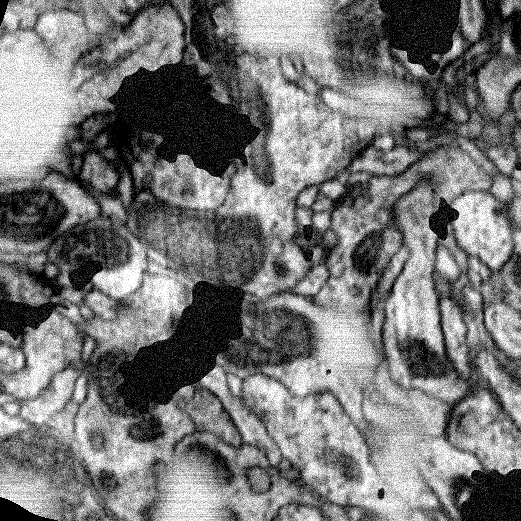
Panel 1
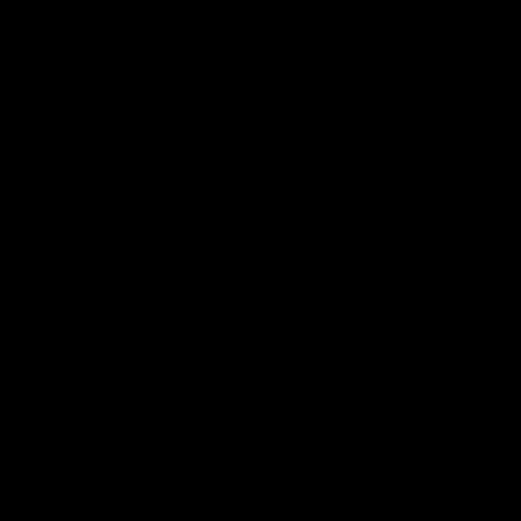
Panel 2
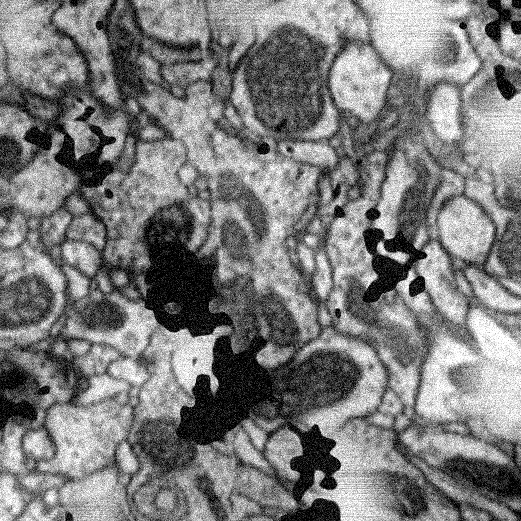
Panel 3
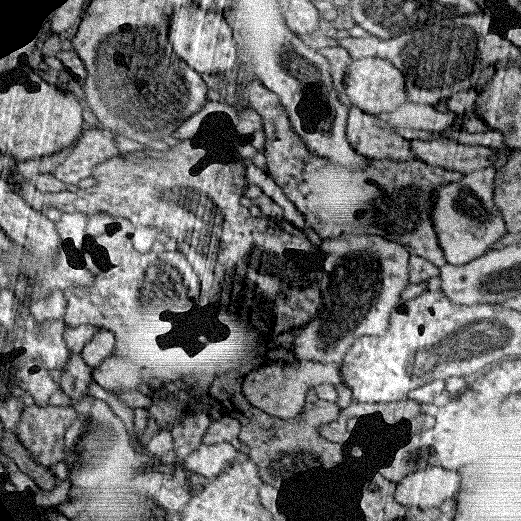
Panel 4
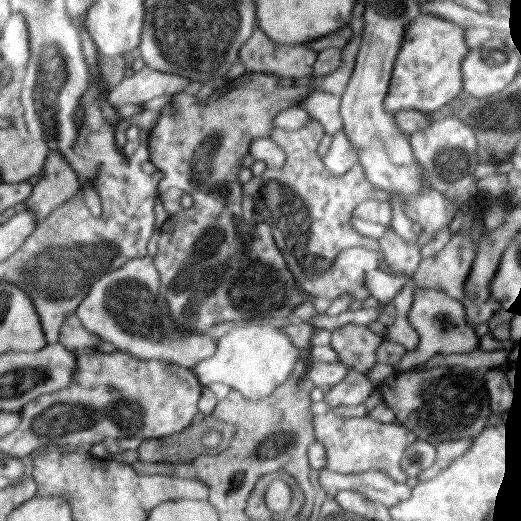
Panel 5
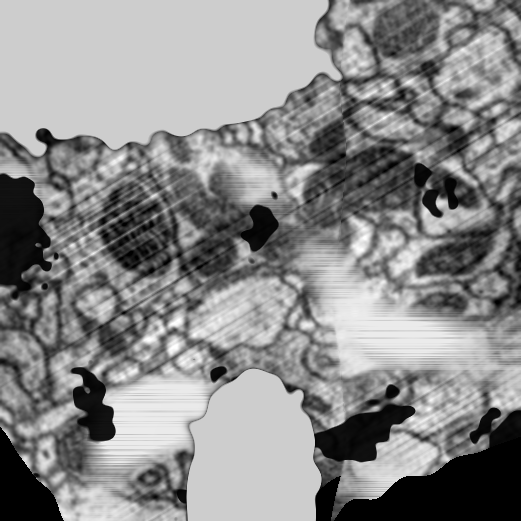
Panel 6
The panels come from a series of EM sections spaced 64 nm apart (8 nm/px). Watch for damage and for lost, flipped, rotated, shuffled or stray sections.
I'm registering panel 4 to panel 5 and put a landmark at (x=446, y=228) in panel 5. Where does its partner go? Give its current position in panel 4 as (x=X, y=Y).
(x=26, y=389)

